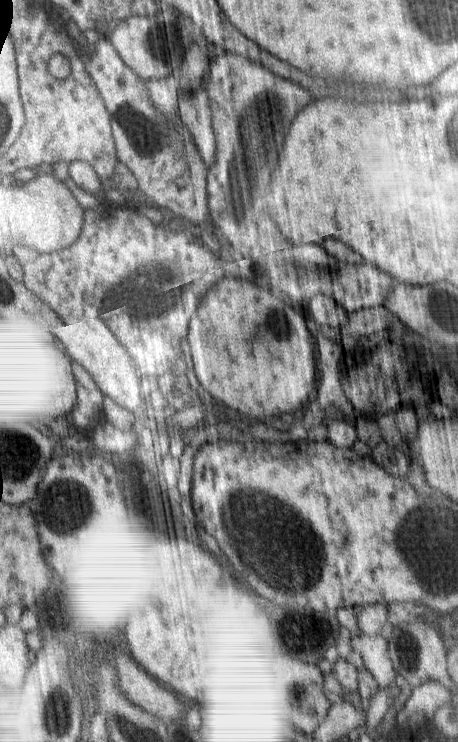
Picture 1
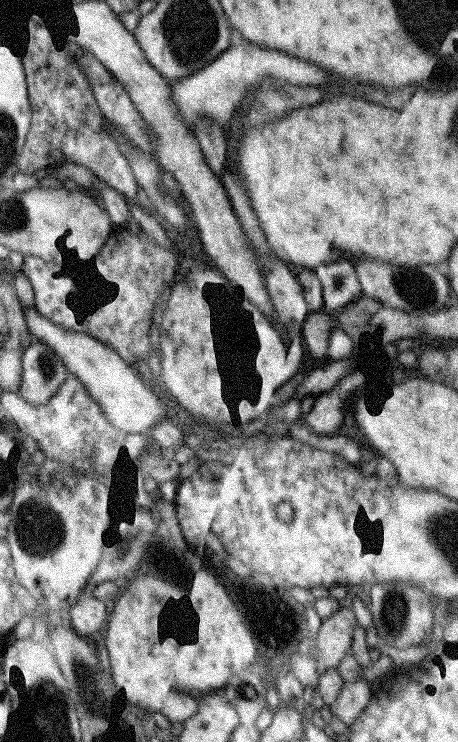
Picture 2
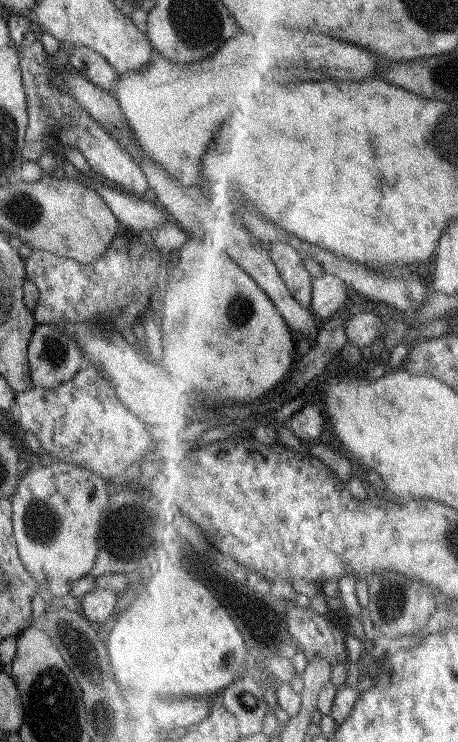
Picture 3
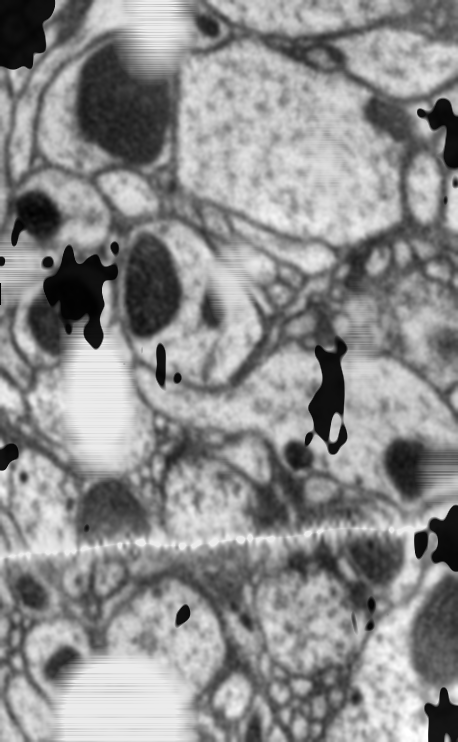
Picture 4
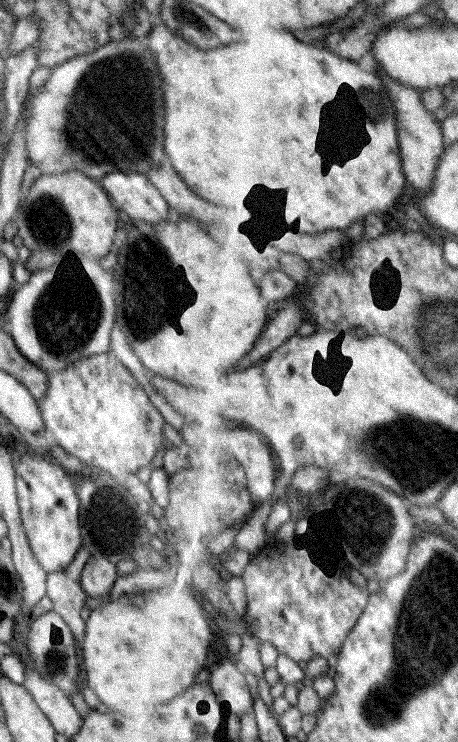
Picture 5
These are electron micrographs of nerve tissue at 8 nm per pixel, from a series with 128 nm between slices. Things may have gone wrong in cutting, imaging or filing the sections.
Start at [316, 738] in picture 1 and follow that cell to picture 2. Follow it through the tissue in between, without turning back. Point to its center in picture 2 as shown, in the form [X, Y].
[355, 698]

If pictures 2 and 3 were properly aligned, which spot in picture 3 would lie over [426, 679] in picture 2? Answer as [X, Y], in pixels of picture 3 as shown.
[421, 686]

